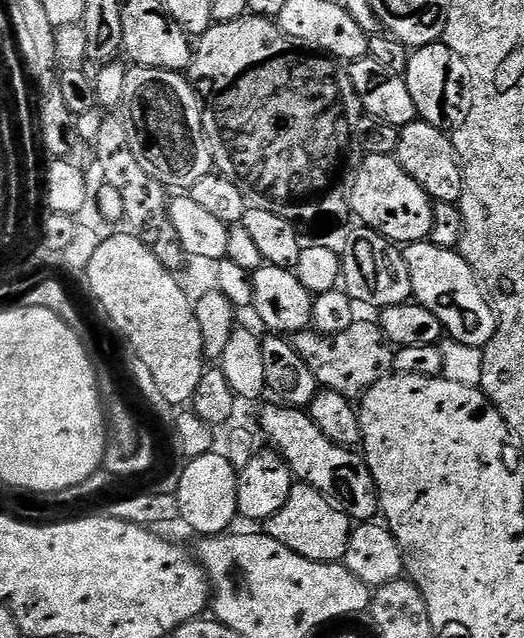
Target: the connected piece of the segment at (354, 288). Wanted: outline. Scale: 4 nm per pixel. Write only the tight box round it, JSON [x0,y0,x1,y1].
[341,227,412,311]

